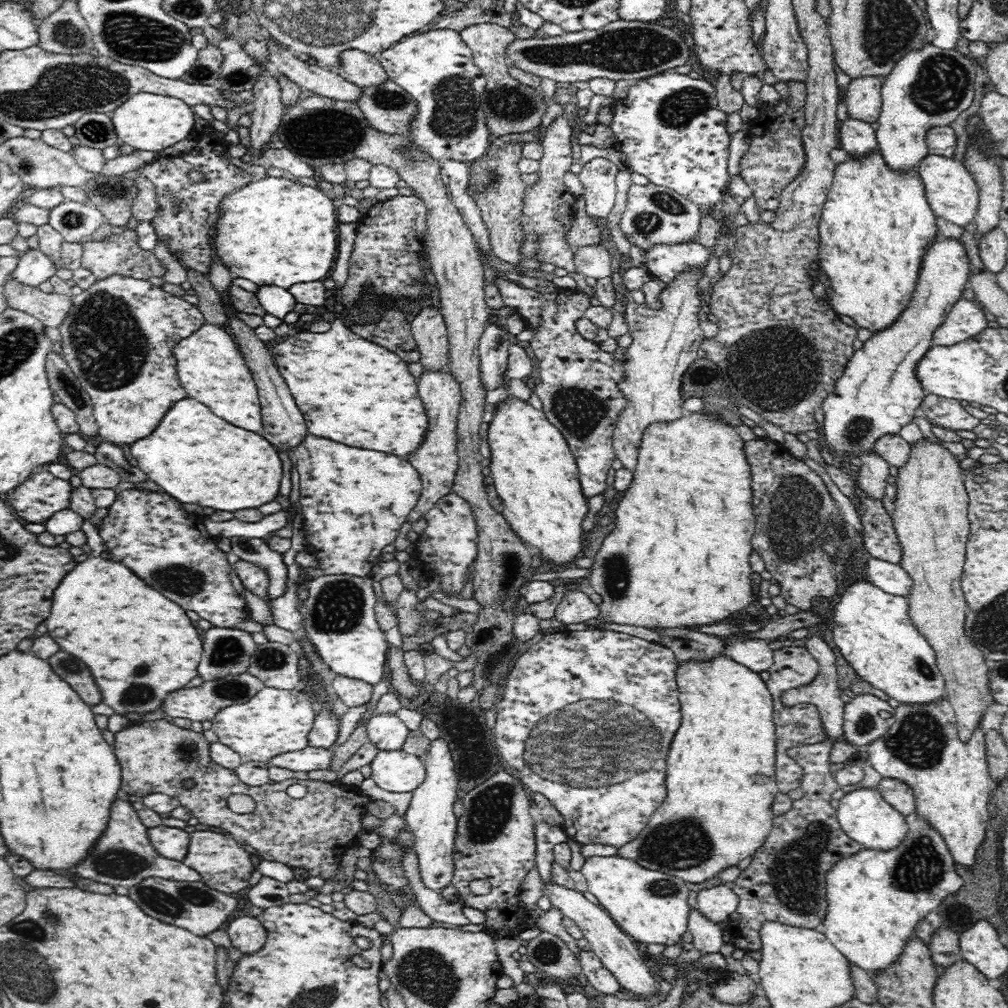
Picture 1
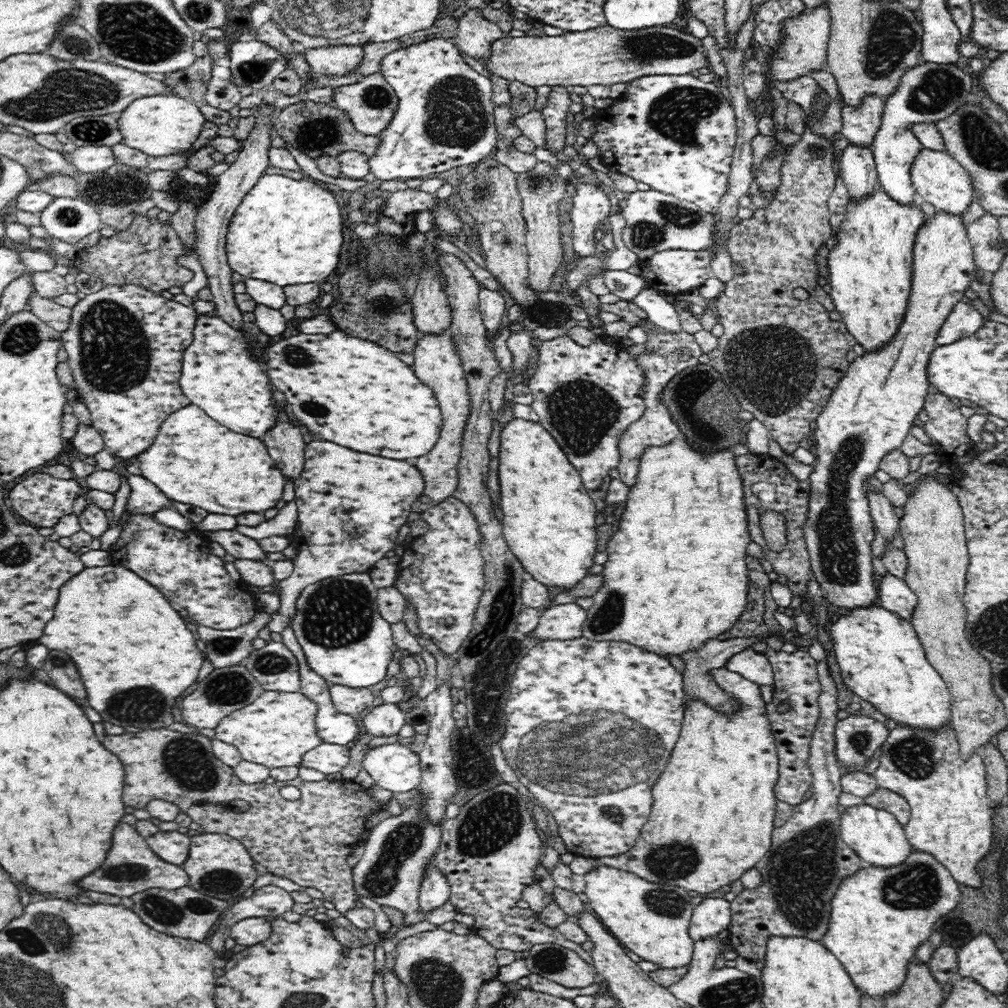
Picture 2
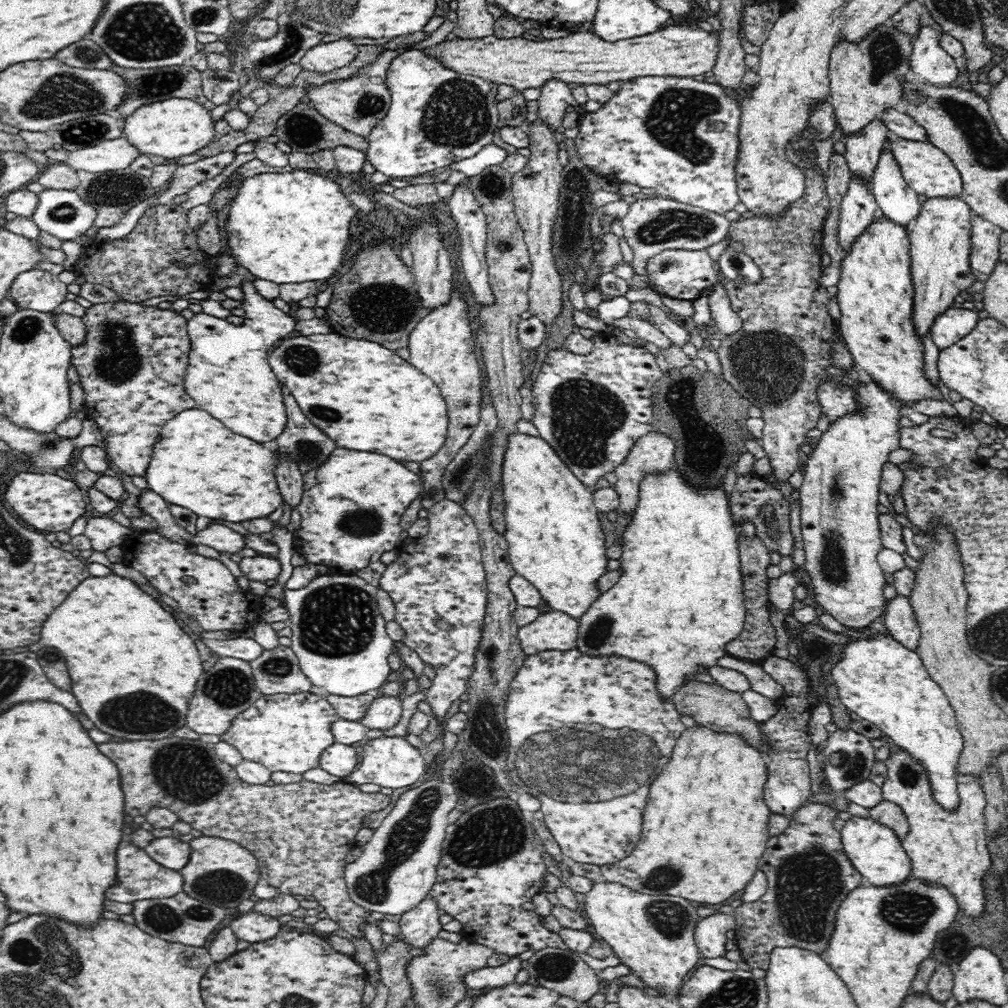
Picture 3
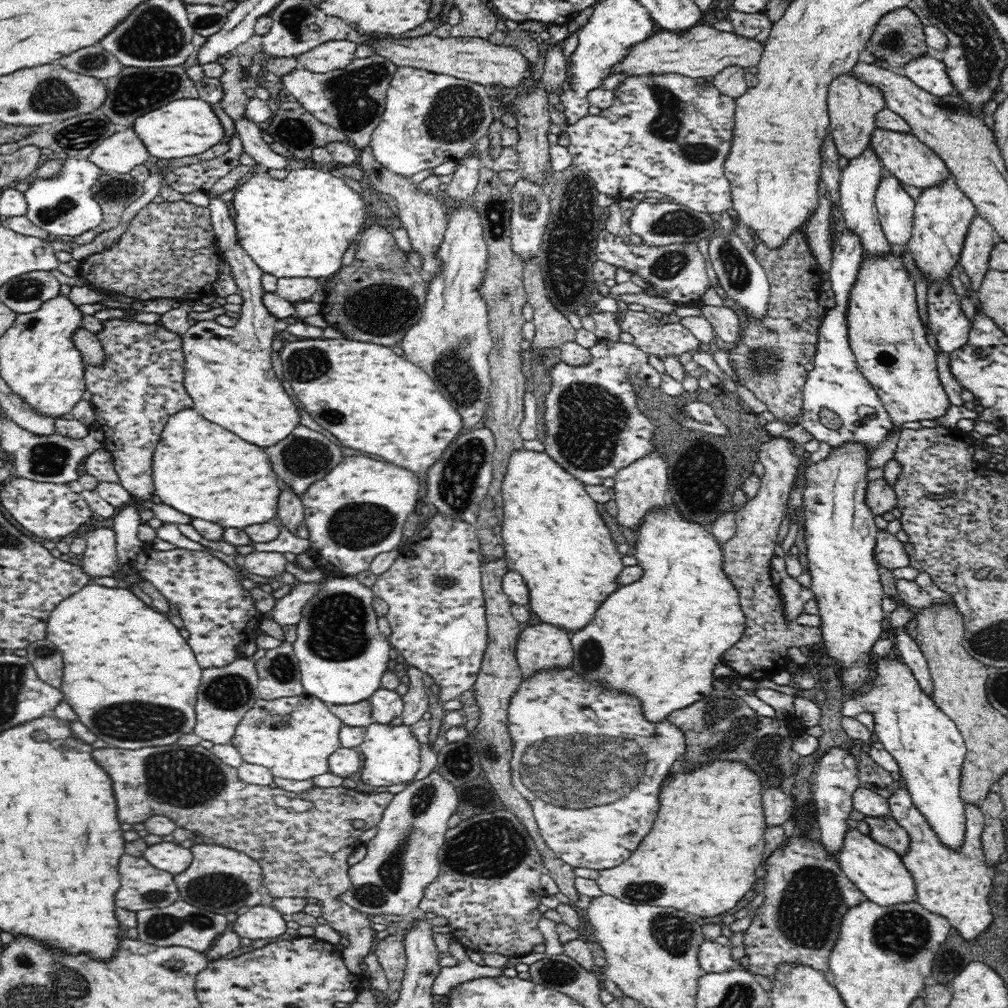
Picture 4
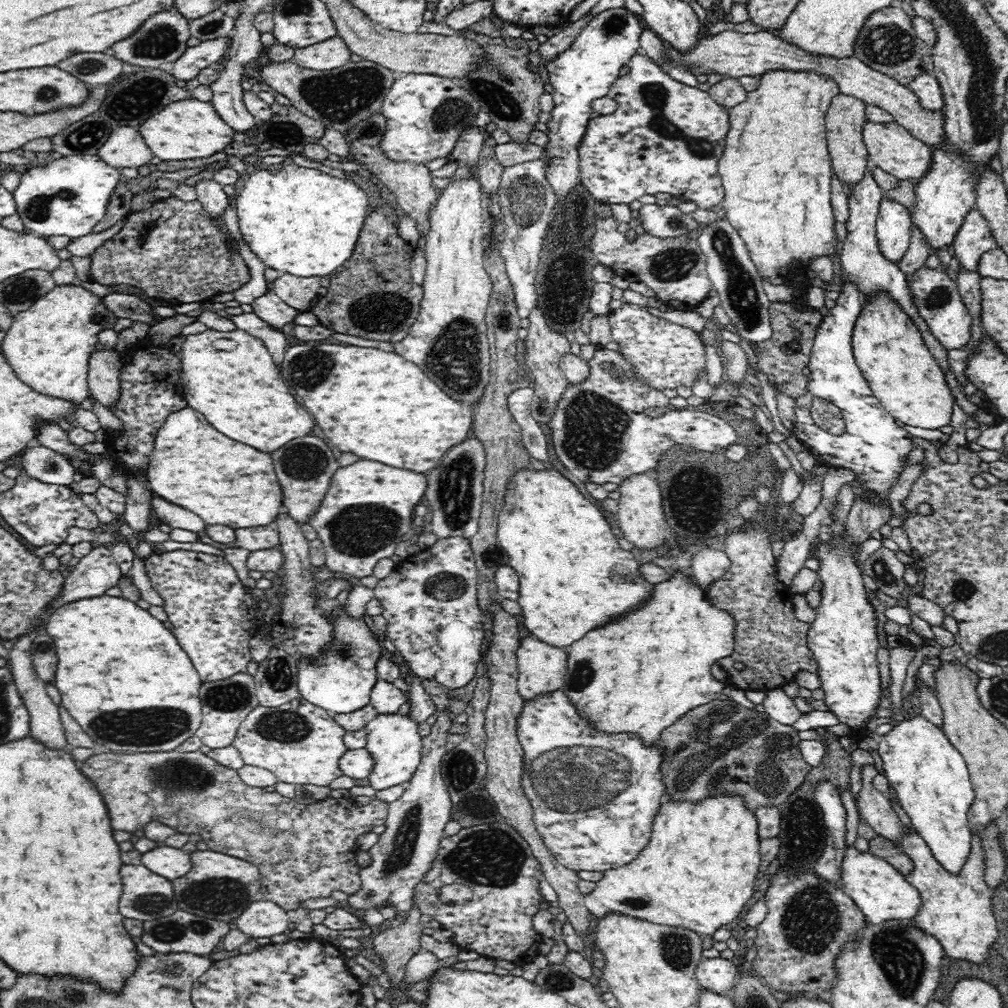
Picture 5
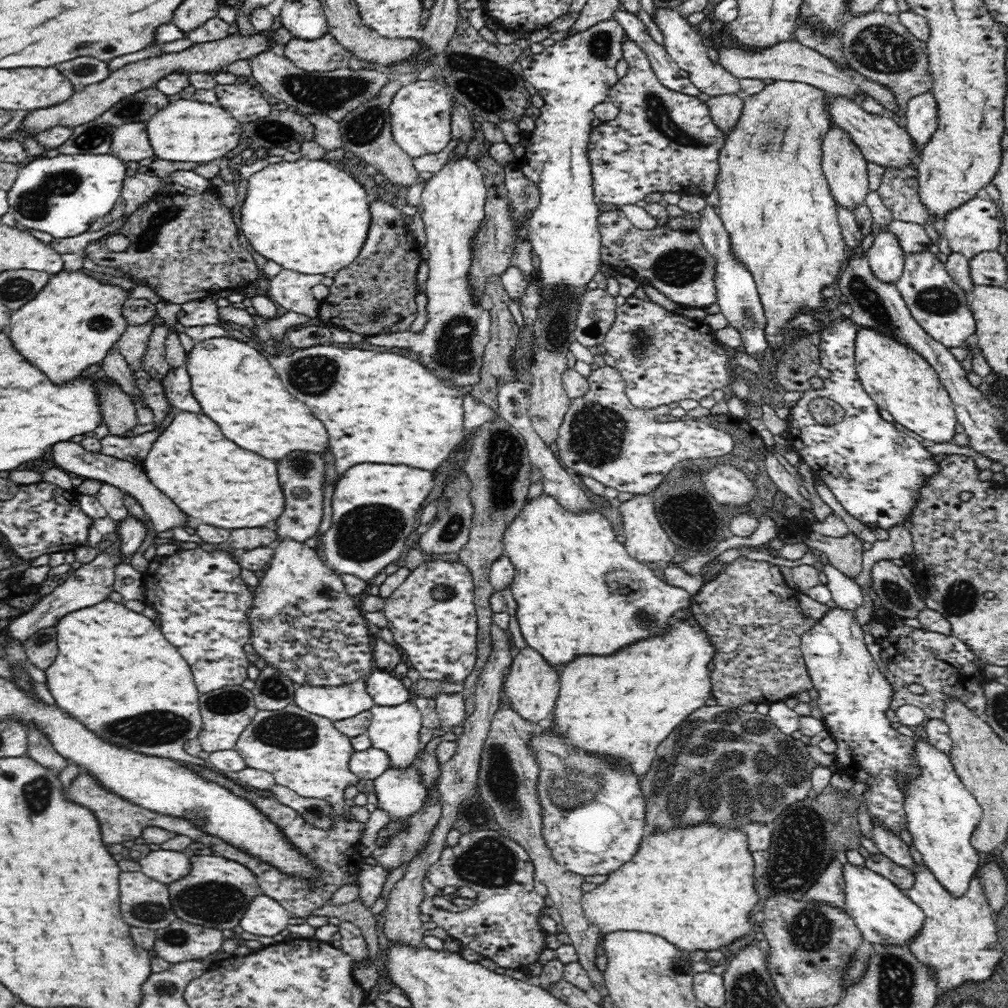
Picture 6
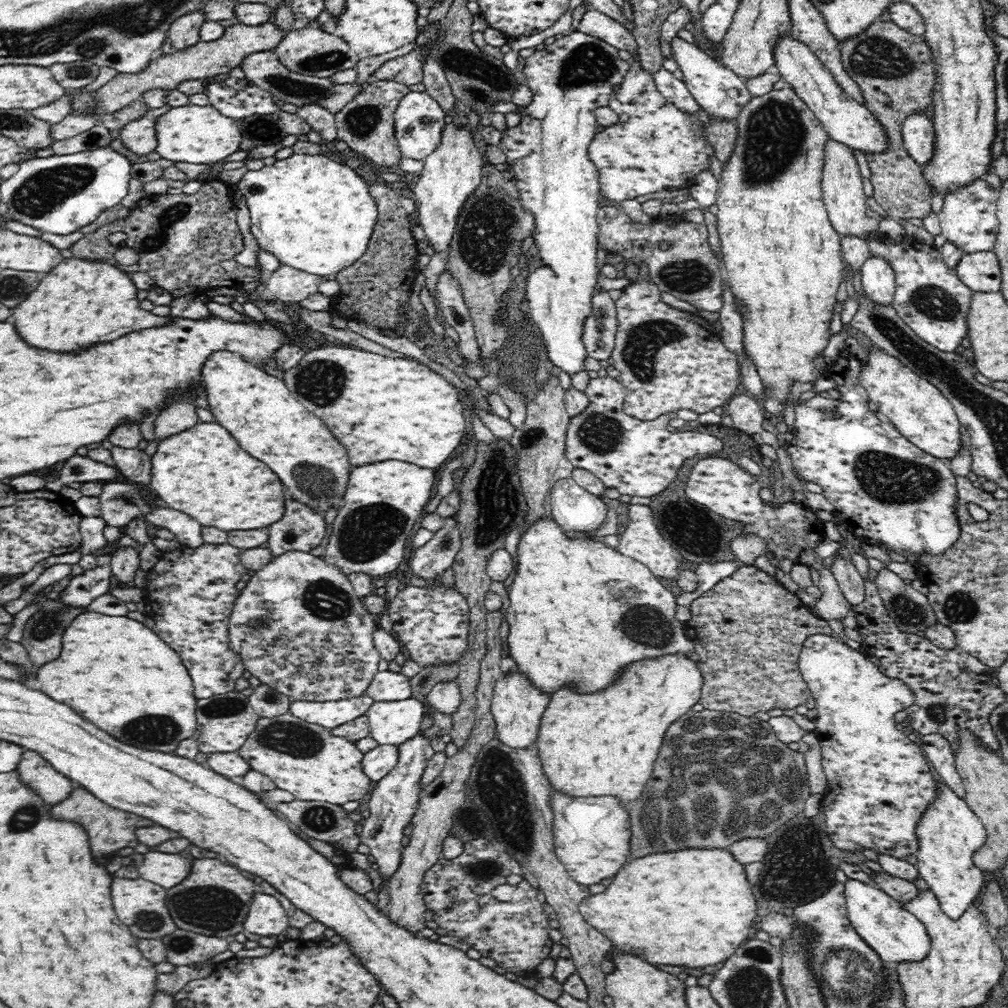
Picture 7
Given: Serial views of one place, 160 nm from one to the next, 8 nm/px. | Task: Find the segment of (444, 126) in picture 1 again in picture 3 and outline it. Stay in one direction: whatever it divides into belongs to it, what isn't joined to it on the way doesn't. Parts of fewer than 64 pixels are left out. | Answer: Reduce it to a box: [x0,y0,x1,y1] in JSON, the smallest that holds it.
[365,50,498,179]

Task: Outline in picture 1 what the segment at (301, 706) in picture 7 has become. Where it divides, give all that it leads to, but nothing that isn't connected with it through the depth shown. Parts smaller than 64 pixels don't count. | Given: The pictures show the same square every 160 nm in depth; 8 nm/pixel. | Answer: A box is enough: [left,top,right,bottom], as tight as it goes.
[299,574,390,686]

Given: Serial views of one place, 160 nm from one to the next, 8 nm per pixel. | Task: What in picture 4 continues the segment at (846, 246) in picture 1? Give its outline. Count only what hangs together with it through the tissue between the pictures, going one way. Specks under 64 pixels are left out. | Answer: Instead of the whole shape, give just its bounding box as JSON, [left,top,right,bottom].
[847,249,951,470]

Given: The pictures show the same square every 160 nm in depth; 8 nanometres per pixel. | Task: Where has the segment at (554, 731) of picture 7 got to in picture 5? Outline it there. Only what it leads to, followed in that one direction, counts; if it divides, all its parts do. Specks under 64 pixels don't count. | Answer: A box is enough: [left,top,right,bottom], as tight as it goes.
[561,571,734,748]

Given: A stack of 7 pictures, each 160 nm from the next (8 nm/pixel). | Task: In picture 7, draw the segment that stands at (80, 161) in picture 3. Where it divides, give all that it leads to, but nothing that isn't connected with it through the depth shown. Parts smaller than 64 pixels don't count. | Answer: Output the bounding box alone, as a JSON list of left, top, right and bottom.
[120,117,157,156]

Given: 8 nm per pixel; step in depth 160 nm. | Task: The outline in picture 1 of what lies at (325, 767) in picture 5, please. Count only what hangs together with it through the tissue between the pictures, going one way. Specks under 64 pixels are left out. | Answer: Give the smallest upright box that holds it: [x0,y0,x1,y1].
[212,687,316,762]

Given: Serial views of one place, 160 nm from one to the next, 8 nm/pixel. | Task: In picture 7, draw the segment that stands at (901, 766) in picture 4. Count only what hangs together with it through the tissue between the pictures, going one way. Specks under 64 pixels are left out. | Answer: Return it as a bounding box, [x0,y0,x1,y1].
[915,783,987,921]

